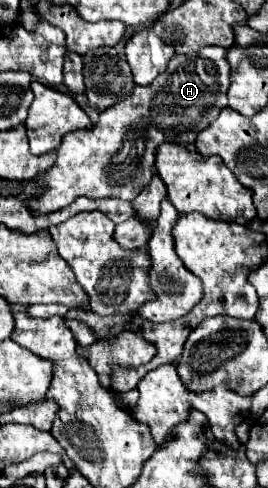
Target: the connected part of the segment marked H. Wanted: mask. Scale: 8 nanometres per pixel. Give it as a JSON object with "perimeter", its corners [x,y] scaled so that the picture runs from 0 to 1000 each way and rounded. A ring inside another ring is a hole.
{"perimeter":[[[765,94],[757,102],[743,102],[735,111],[705,111],[705,115],[646,115],[623,143],[608,152],[593,152],[556,176],[504,176],[496,189],[481,193],[481,201],[466,197],[451,209],[437,209],[429,217],[407,217],[399,225],[384,225],[369,234],[369,246],[362,254],[340,262],[340,266],[287,266],[272,275],[243,275],[243,291],[228,299],[228,307],[213,307],[213,328],[198,336],[190,348],[175,348],[168,357],[138,361],[131,373],[146,373],[153,381],[168,381],[168,398],[138,410],[123,410],[116,418],[116,430],[123,434],[205,434],[220,426],[243,426],[257,422],[280,406],[295,402],[325,402],[325,406],[451,406],[451,410],[496,410],[563,369],[563,357],[571,357],[571,336],[578,336],[578,316],[586,316],[586,299],[616,295],[616,291],[638,291],[638,295],[705,295],[728,287],[728,279],[765,266],[765,258],[780,258],[780,250],[795,250],[795,242],[817,234],[825,221],[847,217],[847,180],[854,180],[854,127],[847,127],[847,98],[832,94]]]}

